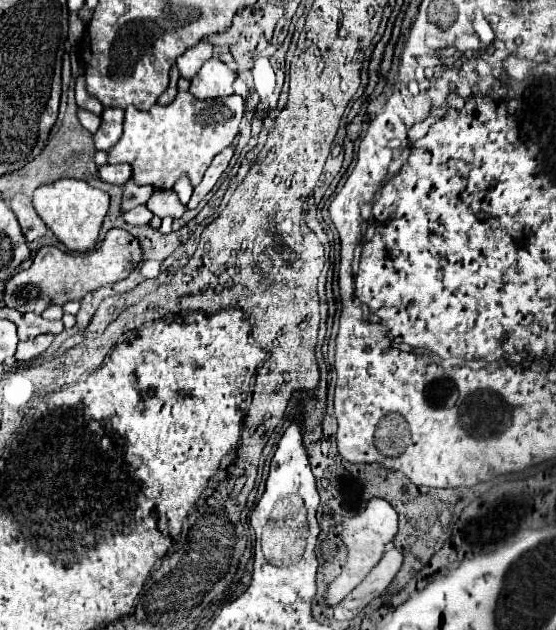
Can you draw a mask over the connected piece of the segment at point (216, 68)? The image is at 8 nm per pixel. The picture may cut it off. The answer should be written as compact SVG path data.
M211 57L203 63L199 73L191 79L191 93L197 99L217 99L227 97L233 93L233 81L235 71L229 69L223 61L217 57Z

